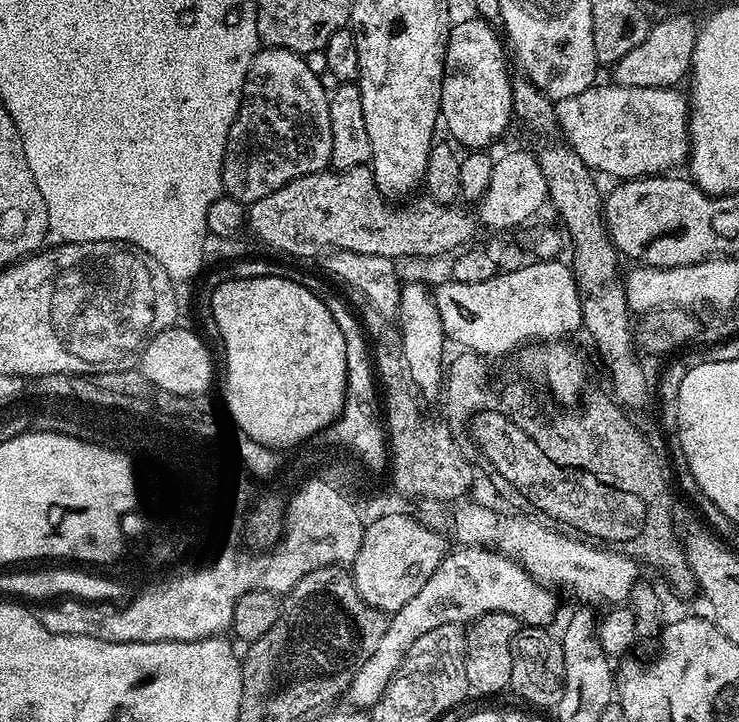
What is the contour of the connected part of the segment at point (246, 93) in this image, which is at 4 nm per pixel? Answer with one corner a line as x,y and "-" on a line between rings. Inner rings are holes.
261,47
244,75
240,109
228,131
222,158
222,186
227,195
242,205
258,202
266,194
274,194
294,178
325,171
332,162
330,142
329,89
324,89
320,76
307,64
305,57
285,48

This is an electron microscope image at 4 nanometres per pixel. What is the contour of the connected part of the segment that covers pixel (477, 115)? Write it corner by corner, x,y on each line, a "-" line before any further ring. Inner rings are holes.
481,18
464,20
453,23
452,33
448,39
448,49
444,55
444,81
442,82
442,94
440,95
440,115
442,124
448,127
451,139
457,145
465,144
468,150
484,150
492,144
508,128
508,123
513,123
512,111
512,82
513,73
508,73
508,60
504,57
506,44
501,33
496,32
489,21

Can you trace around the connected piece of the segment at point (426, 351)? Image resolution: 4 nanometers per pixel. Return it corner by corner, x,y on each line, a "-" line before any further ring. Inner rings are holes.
405,283
401,287
398,327
409,380
412,381
415,391
425,401
427,401
426,399
432,400
435,396
437,399
446,383
446,356
444,360
446,337
442,318
438,314
436,297
426,285

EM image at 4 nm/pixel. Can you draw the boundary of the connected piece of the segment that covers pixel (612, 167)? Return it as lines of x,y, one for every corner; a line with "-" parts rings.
615,82
597,83
591,88
582,90
582,94
574,94
565,100
555,101
556,127
559,135
572,148
588,168
597,173
605,172
608,176
616,176
617,181
638,180
641,176
659,176
671,173
680,163
690,156
688,138
688,117
690,100
679,91
679,87
671,88
635,88
622,86

